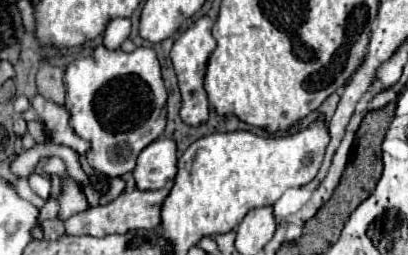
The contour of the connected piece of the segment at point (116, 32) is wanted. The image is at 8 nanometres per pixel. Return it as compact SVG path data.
M116 18L108 24L104 32L104 44L108 44L108 48L120 48L120 44L128 38L128 34L130 34L130 20Z

